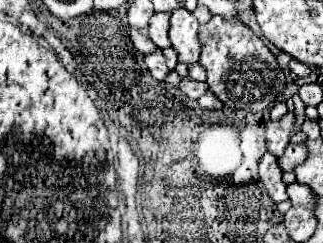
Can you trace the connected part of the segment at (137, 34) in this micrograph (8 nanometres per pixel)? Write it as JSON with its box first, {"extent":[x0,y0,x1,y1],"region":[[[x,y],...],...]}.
{"extent":[129,27,157,53],"region":[[[135,27],[129,29],[129,37],[131,37],[131,41],[133,41],[133,45],[135,45],[135,49],[137,49],[139,53],[151,53],[151,51],[157,49],[157,47],[151,43],[151,39],[149,39],[143,31],[139,31],[139,29],[135,29]]]}

